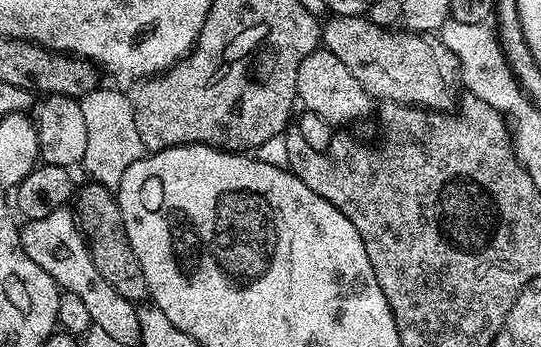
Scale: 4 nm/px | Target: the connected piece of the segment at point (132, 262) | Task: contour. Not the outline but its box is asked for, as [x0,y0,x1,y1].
[72,184,148,303]

